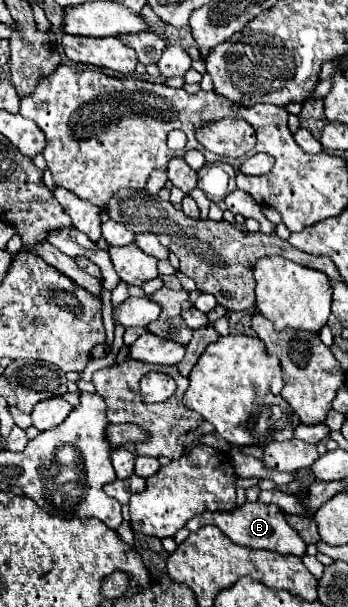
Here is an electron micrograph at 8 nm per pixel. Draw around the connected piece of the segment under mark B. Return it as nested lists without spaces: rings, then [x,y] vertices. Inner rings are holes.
[[[246,502],[244,506],[232,510],[232,512],[204,512],[202,516],[196,516],[194,520],[188,522],[190,530],[196,530],[204,524],[214,524],[218,526],[232,542],[246,546],[246,548],[264,548],[272,550],[278,554],[294,554],[294,556],[304,556],[306,554],[306,542],[300,538],[300,534],[288,526],[284,520],[284,512],[276,504],[262,504],[262,502]]]

